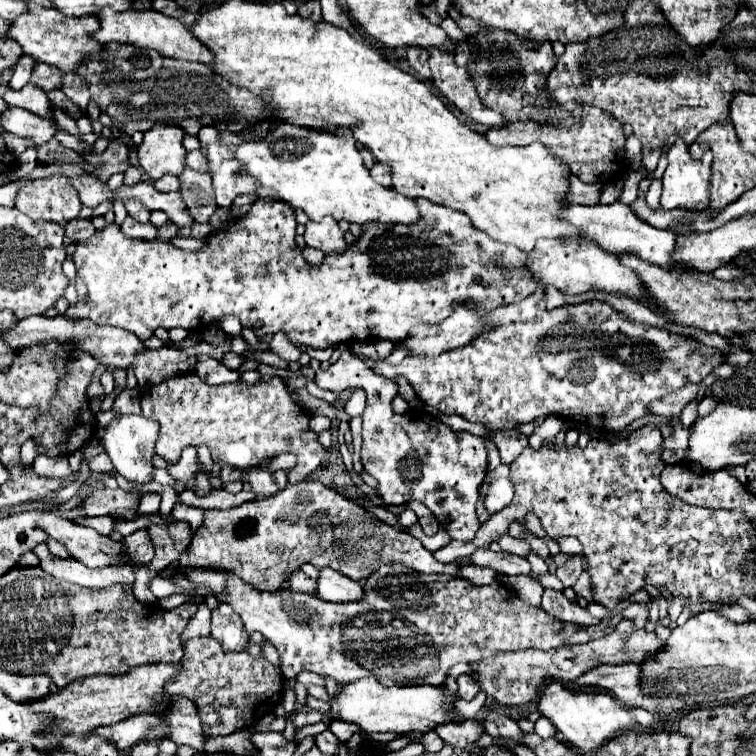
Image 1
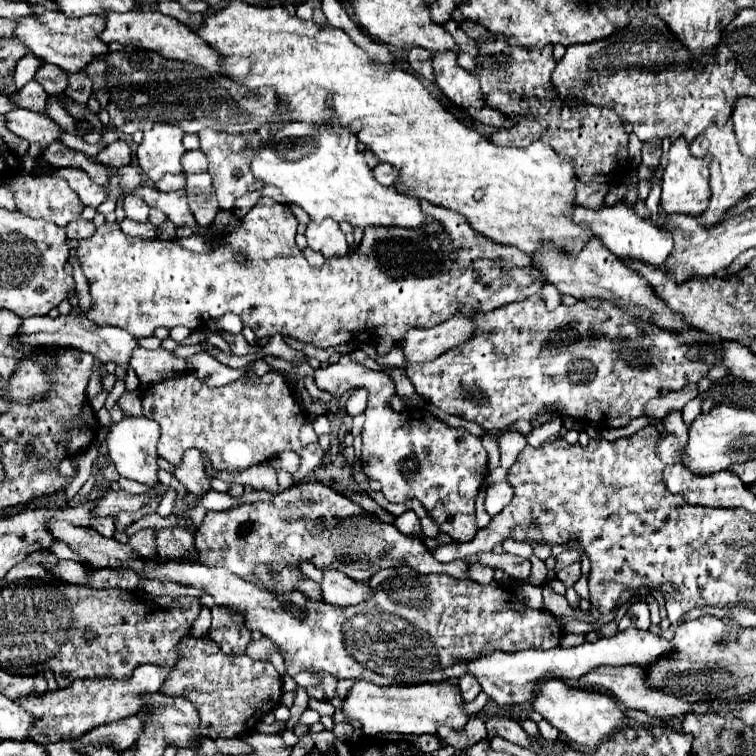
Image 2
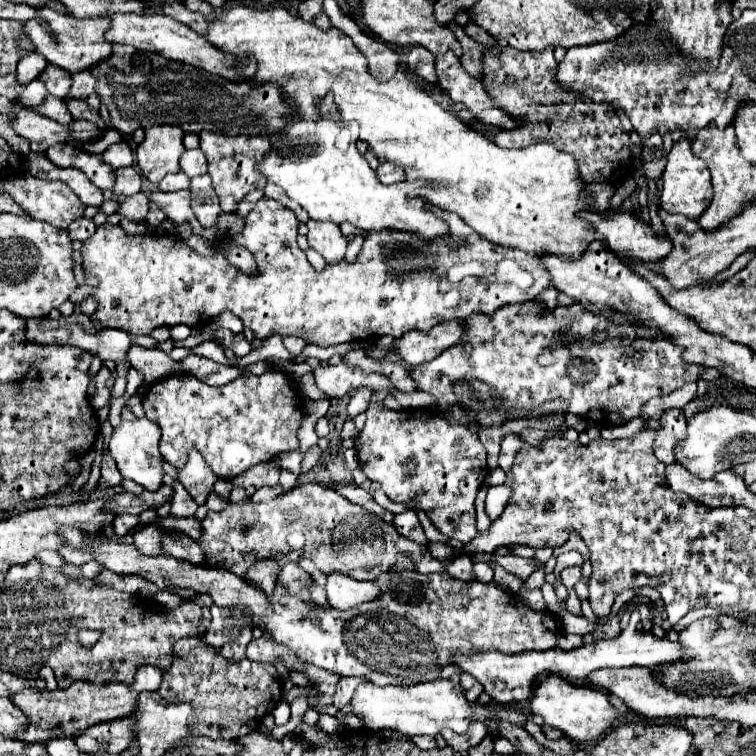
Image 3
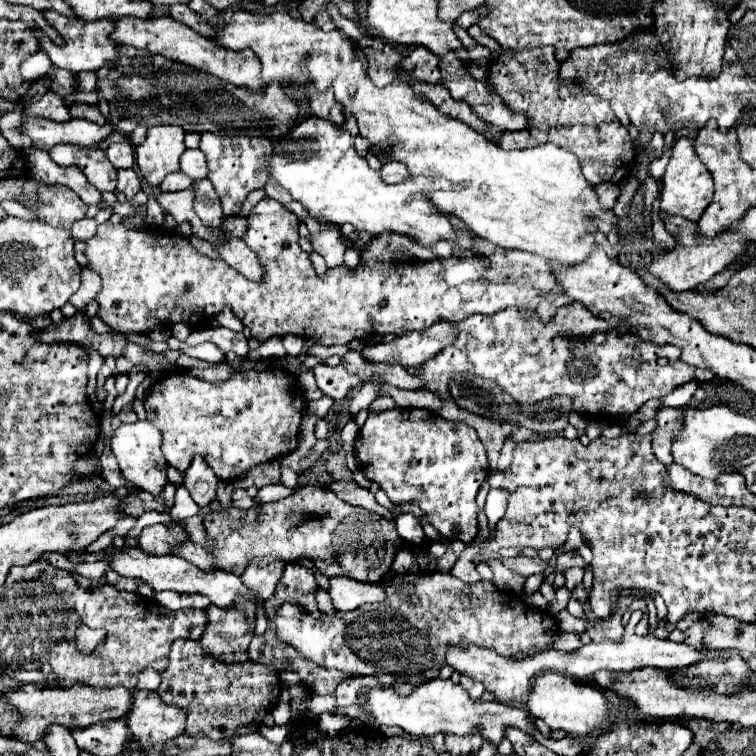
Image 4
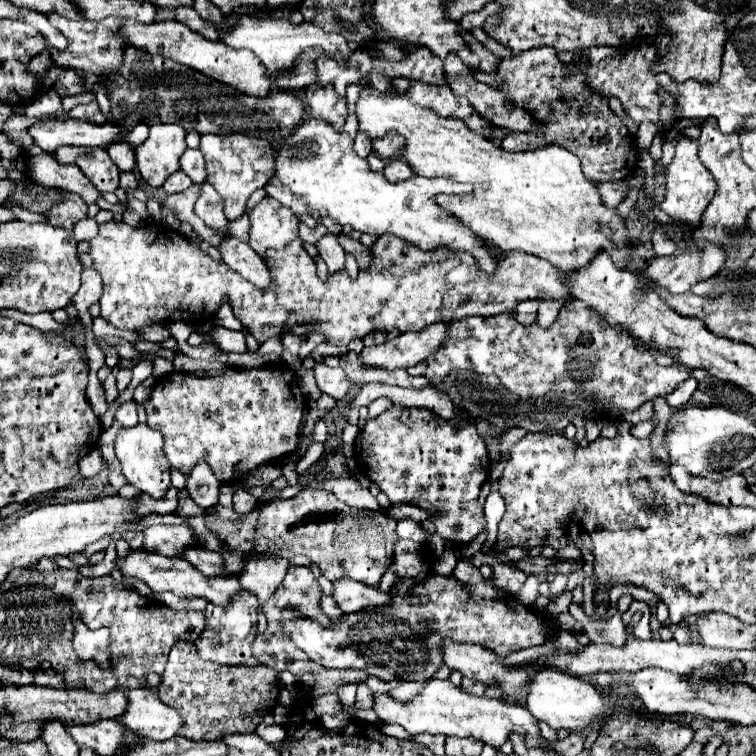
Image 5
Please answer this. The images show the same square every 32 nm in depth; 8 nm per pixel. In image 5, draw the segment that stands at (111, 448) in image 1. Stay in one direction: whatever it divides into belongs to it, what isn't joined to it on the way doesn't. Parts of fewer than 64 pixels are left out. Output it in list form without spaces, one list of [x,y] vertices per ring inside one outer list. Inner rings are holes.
[[[138,424],[138,426],[132,426],[132,428],[122,428],[116,436],[116,458],[120,460],[122,464],[122,472],[124,476],[128,478],[128,482],[132,486],[136,486],[140,492],[152,496],[154,500],[160,500],[166,496],[168,488],[172,486],[170,484],[170,462],[162,450],[164,446],[164,440],[162,440],[162,434],[146,424]]]

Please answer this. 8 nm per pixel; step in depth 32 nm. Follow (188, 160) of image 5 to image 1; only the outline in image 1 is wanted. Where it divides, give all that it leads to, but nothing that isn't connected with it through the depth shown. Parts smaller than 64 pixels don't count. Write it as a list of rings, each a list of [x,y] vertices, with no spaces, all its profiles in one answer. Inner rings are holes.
[[[200,149],[192,150],[186,154],[184,158],[184,164],[192,170],[198,170],[198,172],[208,172],[208,164],[206,164],[206,158],[202,154]]]

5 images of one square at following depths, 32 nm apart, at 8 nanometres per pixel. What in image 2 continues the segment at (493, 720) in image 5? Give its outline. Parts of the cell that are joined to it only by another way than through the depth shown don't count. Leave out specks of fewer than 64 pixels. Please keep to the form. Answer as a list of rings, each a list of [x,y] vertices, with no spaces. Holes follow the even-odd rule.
[[[358,680],[352,688],[350,696],[342,704],[342,712],[362,724],[364,734],[436,734],[440,726],[452,726],[456,730],[464,730],[466,722],[472,718],[464,708],[464,698],[458,686],[450,682],[436,684],[416,684],[416,686],[376,686],[366,680]]]

